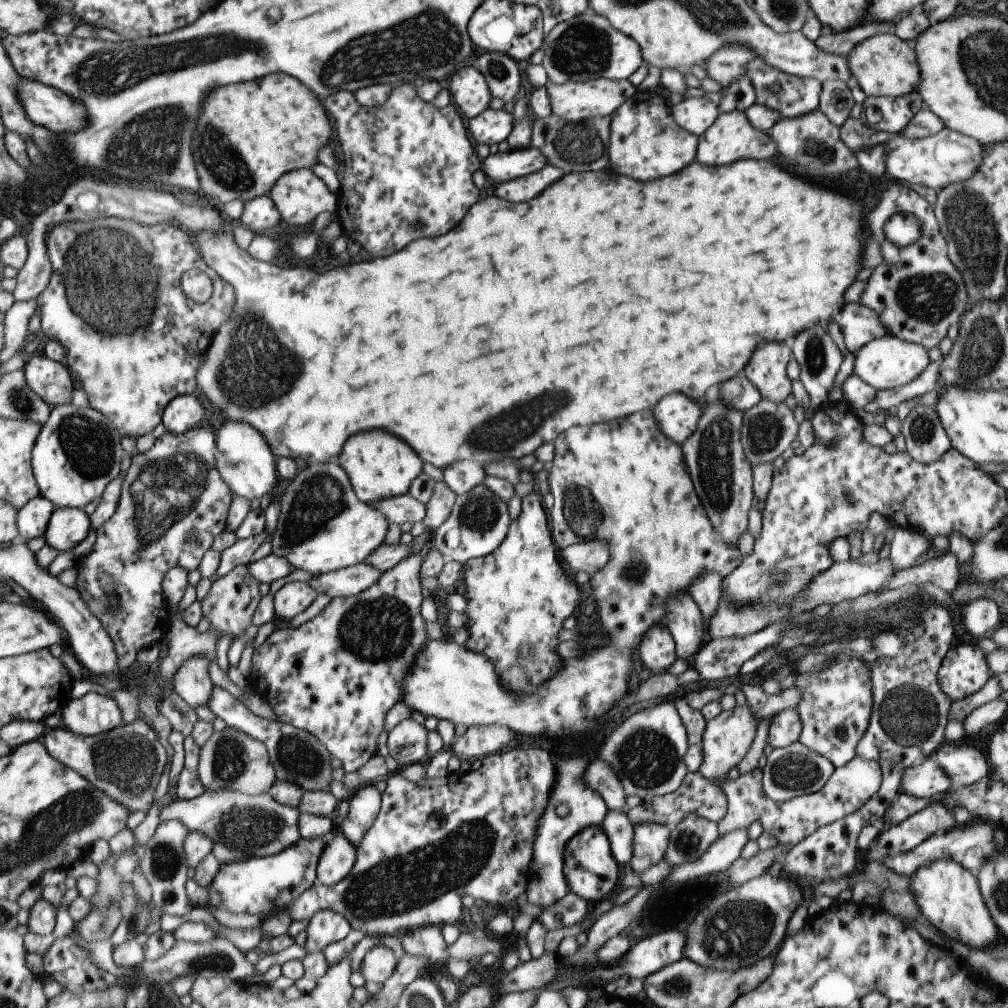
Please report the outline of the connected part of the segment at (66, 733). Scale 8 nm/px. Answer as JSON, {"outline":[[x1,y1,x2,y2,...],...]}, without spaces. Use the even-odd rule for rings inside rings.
{"outline":[[140,718,132,724,122,724,114,730,92,737,74,734,65,727,48,728,42,741,48,754,58,762,76,770,92,786,132,811,146,810,151,806,168,758,155,730]]}

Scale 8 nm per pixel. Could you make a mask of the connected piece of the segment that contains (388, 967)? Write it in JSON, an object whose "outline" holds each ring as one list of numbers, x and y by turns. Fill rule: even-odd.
{"outline":[[377,945,366,952,361,971,364,980,380,983,386,982,396,970,397,958,394,951,385,945]]}

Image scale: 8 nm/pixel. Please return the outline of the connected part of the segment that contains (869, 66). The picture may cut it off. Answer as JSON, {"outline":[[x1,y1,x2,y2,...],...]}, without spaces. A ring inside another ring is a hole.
{"outline":[[893,32,877,34,858,44,848,55,848,66,852,76,860,84,867,96,906,96,918,92,920,68,914,52,914,44,902,40]]}

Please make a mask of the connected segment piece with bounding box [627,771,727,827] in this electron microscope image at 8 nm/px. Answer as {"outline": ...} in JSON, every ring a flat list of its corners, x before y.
{"outline":[[698,771,697,773,686,774,682,784,674,792,664,796,643,799,641,804,638,804,627,813,627,816,633,825,656,823,674,827,682,818,686,818,688,814,694,814,694,812,708,821,717,823,726,816,726,811,727,798,725,792,719,784,706,780]]}

